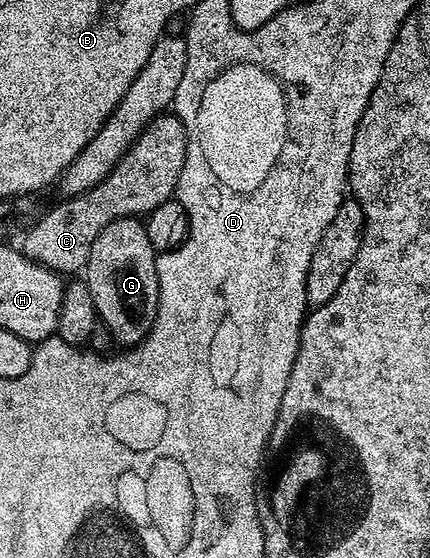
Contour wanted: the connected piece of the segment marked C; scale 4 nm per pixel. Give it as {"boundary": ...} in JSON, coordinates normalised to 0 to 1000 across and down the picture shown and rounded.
{"boundary":[[[379,203],[353,213],[230,332],[188,349],[151,355],[151,364],[116,373],[58,418],[51,437],[56,459],[133,489],[193,487],[209,461],[209,439],[228,432],[228,418],[237,418],[247,403],[277,392],[342,387],[347,378],[367,375],[367,367],[407,351],[435,265],[437,247],[414,208]]]}

